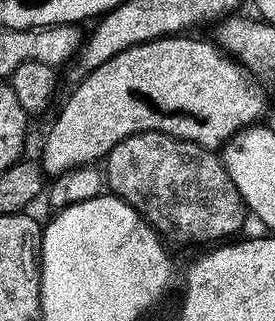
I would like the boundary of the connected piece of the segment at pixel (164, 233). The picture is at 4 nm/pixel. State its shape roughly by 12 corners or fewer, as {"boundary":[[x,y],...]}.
{"boundary":[[142,132],[106,187],[164,241],[239,234],[247,205],[210,148]]}

